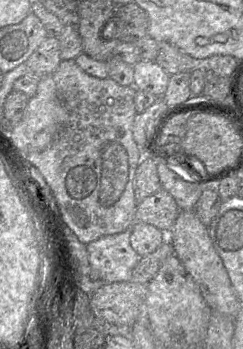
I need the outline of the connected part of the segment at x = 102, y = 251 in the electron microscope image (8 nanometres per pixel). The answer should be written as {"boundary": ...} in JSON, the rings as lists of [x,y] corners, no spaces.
{"boundary":[[[132,226],[119,234],[103,236],[87,244],[90,265],[96,275],[107,284],[131,281],[132,271],[142,258],[130,244],[131,233]]]}

